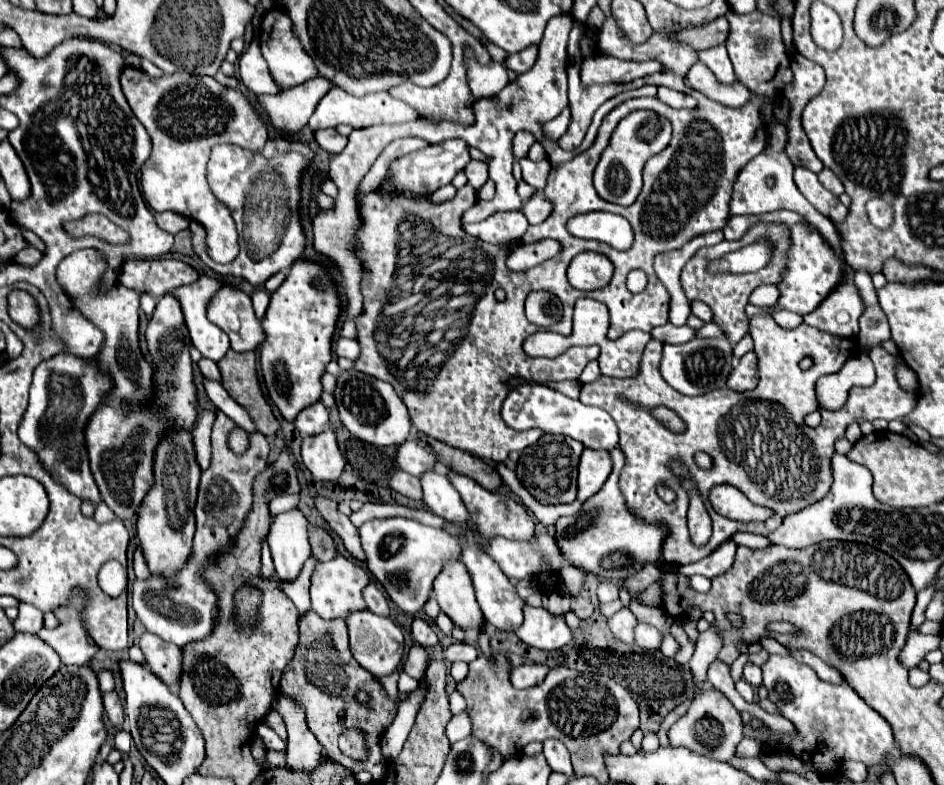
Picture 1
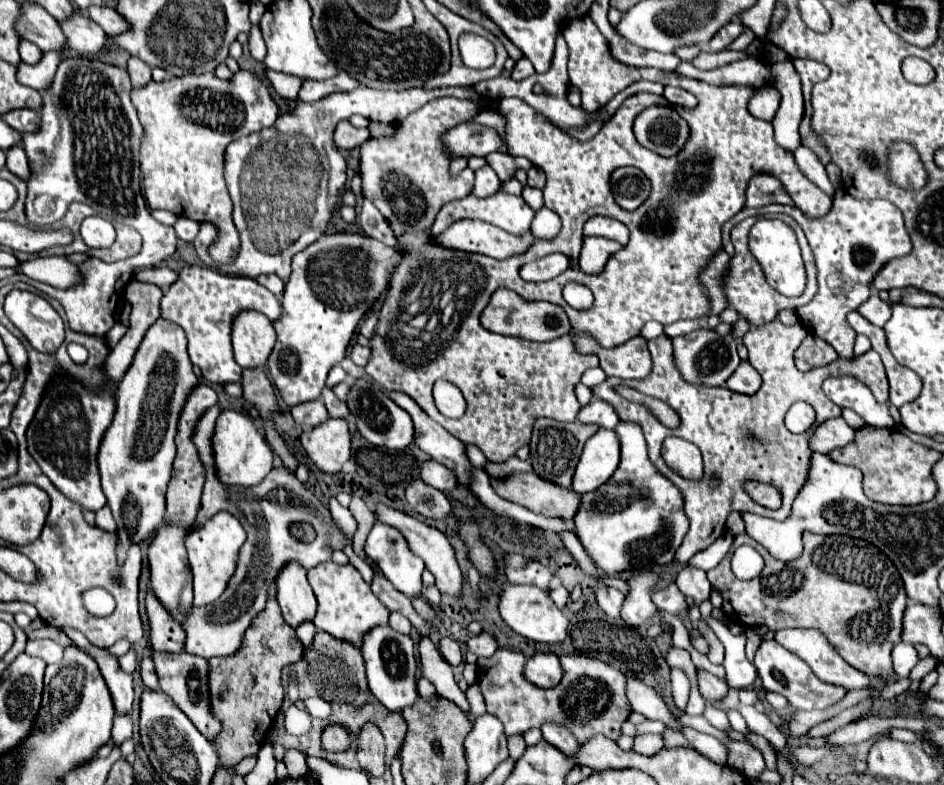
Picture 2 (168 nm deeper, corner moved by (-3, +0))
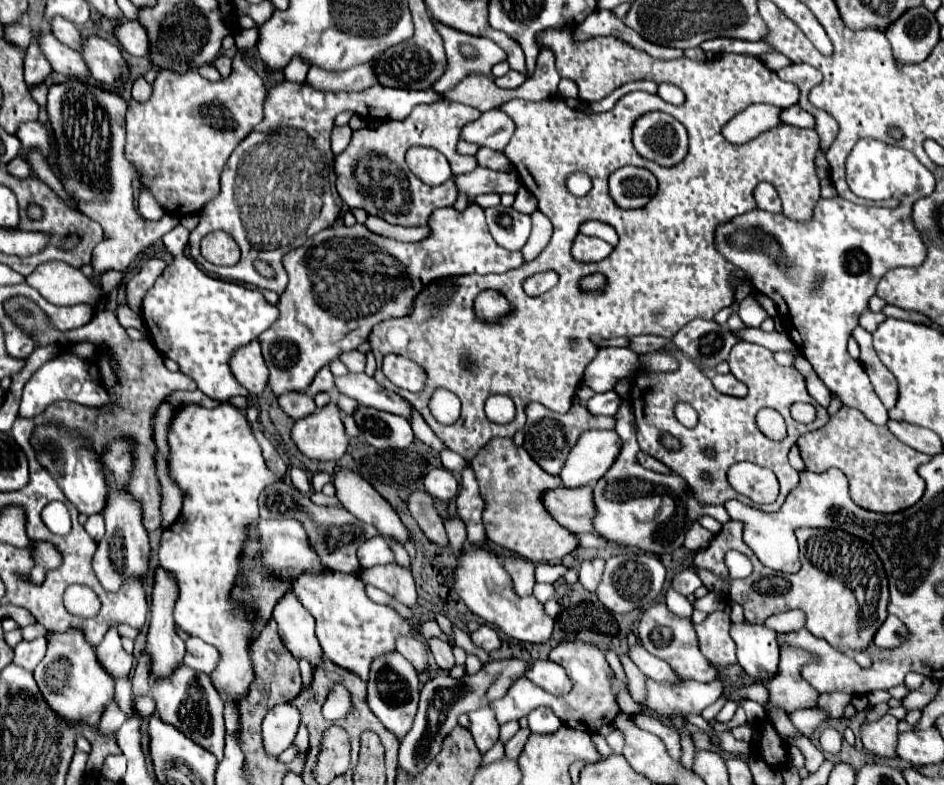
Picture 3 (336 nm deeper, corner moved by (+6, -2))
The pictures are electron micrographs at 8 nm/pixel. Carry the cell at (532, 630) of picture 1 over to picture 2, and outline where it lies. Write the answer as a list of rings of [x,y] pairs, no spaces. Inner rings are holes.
[[[505,582],[503,584],[503,594],[499,596],[499,614],[503,618],[503,622],[513,628],[517,634],[535,640],[535,642],[563,642],[567,636],[567,626],[569,626],[569,618],[567,614],[563,614],[563,610],[559,610],[553,600],[549,598],[547,592],[543,592],[541,588],[535,586],[527,586],[527,584],[511,584]]]

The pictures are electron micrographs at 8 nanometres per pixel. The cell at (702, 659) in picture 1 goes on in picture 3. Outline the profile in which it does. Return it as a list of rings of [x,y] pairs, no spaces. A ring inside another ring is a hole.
[[[614,730],[609,736],[606,737],[606,741],[614,754],[622,754],[624,747],[624,736],[618,731]]]

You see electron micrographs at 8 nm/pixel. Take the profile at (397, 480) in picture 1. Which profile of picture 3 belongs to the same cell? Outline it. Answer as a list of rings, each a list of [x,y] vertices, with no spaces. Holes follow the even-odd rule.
[[[412,492],[406,498],[406,506],[410,510],[410,514],[416,518],[416,522],[420,524],[420,528],[424,530],[424,534],[438,546],[448,546],[448,536],[446,536],[446,528],[442,522],[442,516],[436,508],[436,500],[428,494],[428,492]]]

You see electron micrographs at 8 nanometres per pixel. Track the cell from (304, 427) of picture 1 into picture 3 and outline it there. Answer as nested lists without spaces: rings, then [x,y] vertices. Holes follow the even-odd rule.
[[[304,392],[304,394],[282,394],[282,396],[278,398],[278,404],[280,404],[280,408],[282,408],[292,420],[306,418],[306,416],[310,416],[310,414],[316,412],[314,398],[310,398],[306,392]]]

